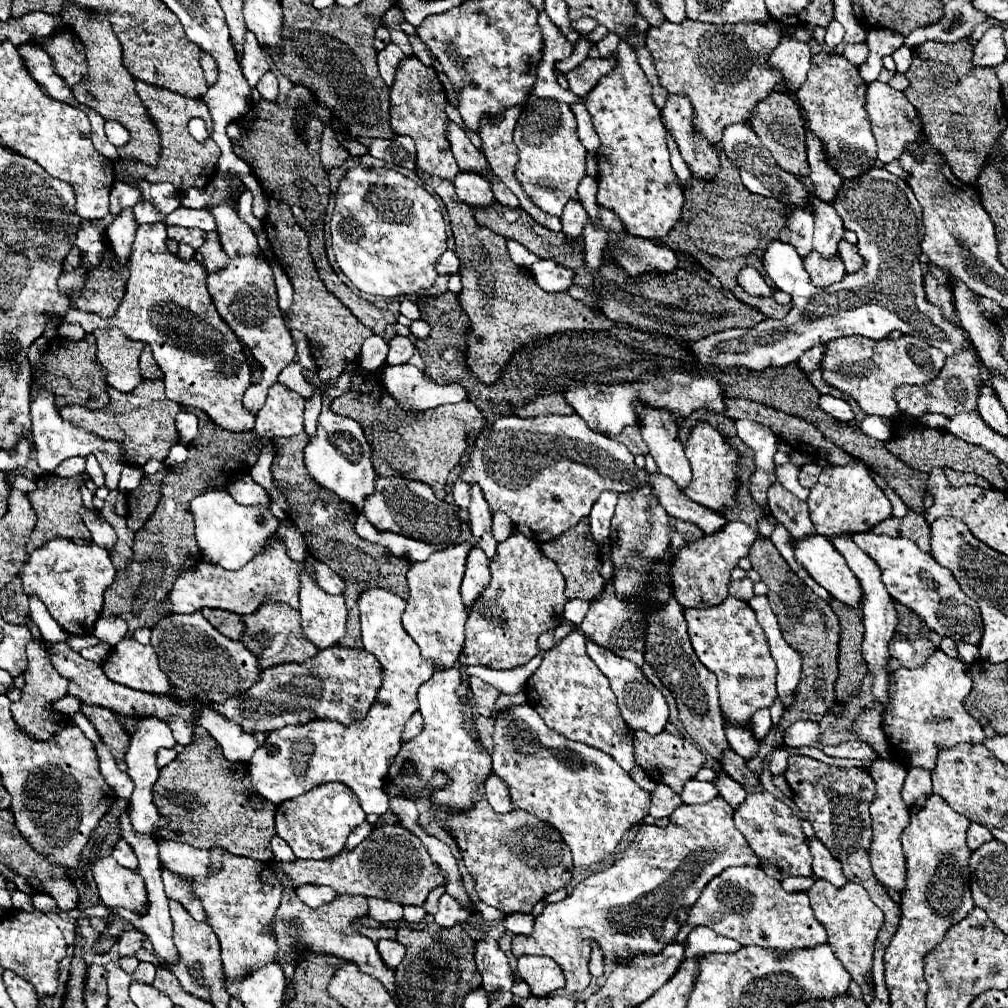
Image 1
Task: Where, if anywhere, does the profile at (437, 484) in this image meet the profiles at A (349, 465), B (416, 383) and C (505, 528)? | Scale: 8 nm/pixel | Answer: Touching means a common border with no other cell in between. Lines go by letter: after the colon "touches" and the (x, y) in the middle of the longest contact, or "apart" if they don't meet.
A: touches (356, 421)
B: touches (398, 400)
C: apart

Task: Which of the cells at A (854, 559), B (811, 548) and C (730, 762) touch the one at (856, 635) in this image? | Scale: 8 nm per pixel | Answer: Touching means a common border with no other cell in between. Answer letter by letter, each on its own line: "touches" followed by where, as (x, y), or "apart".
A: touches (863, 639)
B: touches (844, 603)
C: apart

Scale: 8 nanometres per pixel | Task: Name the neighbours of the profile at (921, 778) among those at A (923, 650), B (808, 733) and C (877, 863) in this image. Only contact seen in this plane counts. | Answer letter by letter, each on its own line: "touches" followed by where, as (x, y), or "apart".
A: apart
B: apart
C: touches (901, 789)

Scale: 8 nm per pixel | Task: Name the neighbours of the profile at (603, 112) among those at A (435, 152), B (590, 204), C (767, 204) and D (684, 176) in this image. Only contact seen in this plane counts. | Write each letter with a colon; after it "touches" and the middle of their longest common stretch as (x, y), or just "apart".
A: apart
B: touches (596, 192)
C: touches (680, 211)
D: touches (669, 157)

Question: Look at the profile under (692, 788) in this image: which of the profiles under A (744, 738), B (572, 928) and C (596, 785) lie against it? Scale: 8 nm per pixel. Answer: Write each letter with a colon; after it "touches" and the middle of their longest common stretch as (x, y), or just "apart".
A: apart
B: touches (701, 803)
C: apart

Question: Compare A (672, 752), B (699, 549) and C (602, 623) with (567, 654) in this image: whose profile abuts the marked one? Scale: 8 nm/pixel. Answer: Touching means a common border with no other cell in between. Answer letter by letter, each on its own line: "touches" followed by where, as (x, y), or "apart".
A: touches (634, 748)
B: apart
C: touches (582, 633)

